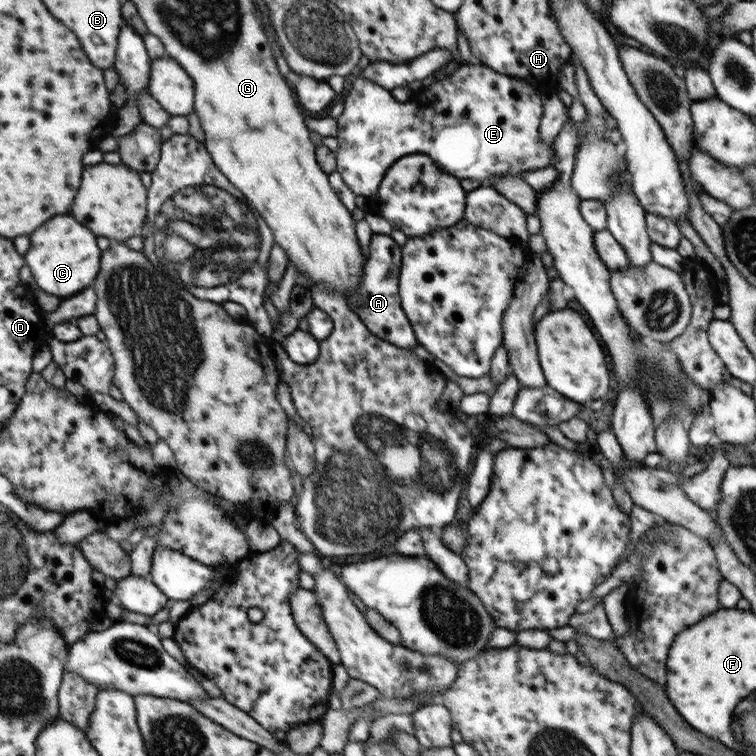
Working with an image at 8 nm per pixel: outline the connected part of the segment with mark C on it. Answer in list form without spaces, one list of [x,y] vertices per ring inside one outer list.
[[[70,214],[54,216],[34,233],[30,234],[30,248],[25,254],[28,271],[36,279],[36,284],[43,292],[58,296],[78,294],[88,288],[98,274],[101,251],[96,246],[96,236],[77,222]]]

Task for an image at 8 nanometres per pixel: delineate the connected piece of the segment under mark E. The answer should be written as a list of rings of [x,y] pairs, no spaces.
[[[473,61],[460,64],[450,77],[434,82],[427,92],[427,104],[418,100],[398,102],[391,91],[359,76],[340,98],[343,110],[336,118],[339,146],[335,152],[336,171],[355,195],[373,201],[387,169],[408,154],[427,154],[444,172],[458,179],[473,178],[484,187],[492,187],[501,176],[521,178],[525,170],[551,165],[553,143],[544,142],[539,133],[543,113],[541,94],[526,81],[498,74],[494,69]]]

